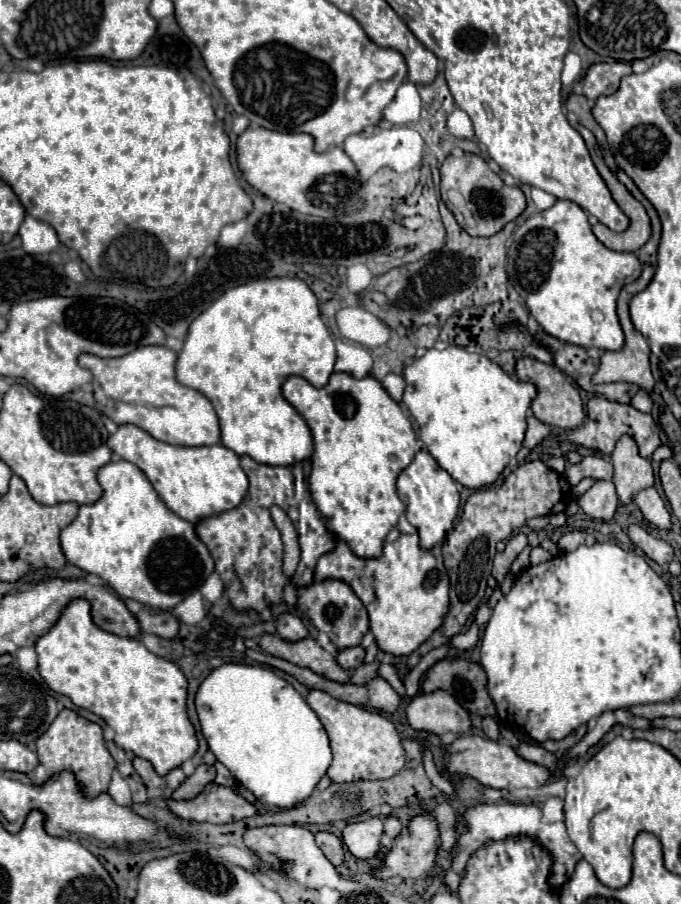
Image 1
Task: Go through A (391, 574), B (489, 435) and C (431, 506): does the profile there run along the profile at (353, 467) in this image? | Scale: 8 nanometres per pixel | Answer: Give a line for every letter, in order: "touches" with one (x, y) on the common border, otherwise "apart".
A: touches (357, 554)
B: touches (411, 418)
C: touches (396, 480)

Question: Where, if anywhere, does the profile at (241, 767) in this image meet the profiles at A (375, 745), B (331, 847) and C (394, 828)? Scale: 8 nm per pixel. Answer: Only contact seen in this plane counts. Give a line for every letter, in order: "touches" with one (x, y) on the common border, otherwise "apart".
A: touches (324, 729)
B: apart
C: apart

